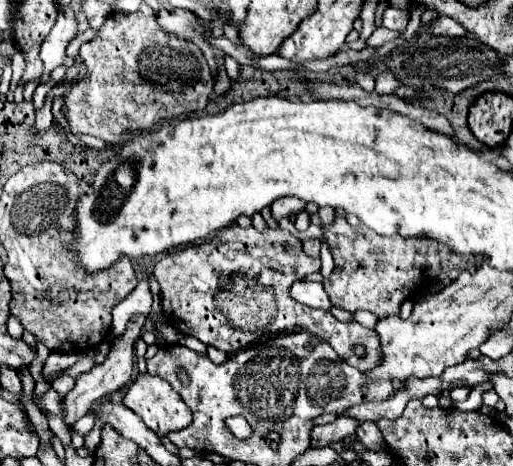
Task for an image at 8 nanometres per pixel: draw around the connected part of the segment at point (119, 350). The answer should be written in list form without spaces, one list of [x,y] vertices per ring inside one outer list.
[[[133,314],[127,322],[127,328],[125,328],[125,334],[119,336],[113,346],[111,346],[111,352],[107,356],[107,360],[103,364],[97,364],[93,370],[81,374],[75,382],[75,388],[65,396],[65,422],[67,426],[71,426],[73,422],[77,422],[81,416],[85,416],[89,412],[89,406],[95,402],[95,400],[101,400],[103,396],[111,394],[111,392],[117,392],[119,388],[123,388],[129,380],[131,380],[131,374],[133,374],[133,358],[135,358],[135,340],[139,338],[139,332],[145,324],[147,316],[145,314]]]

